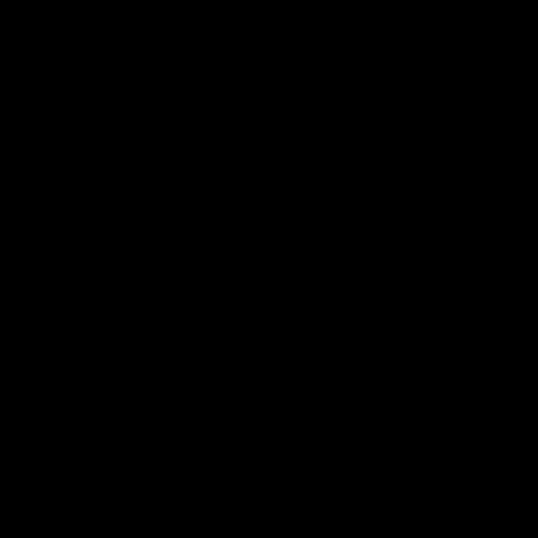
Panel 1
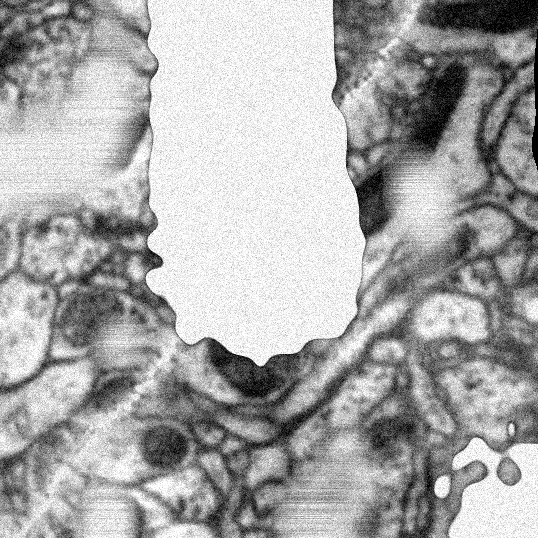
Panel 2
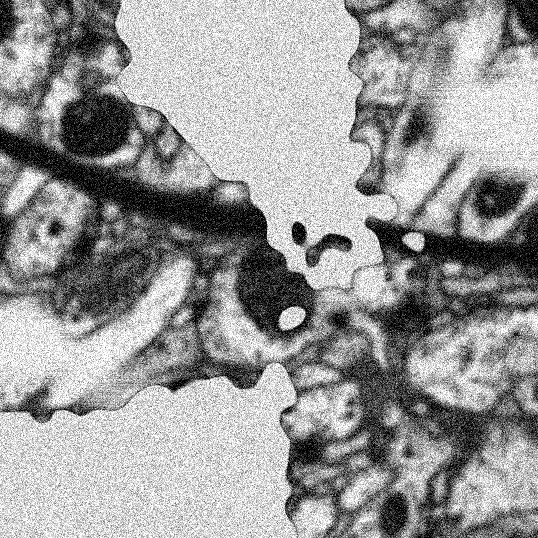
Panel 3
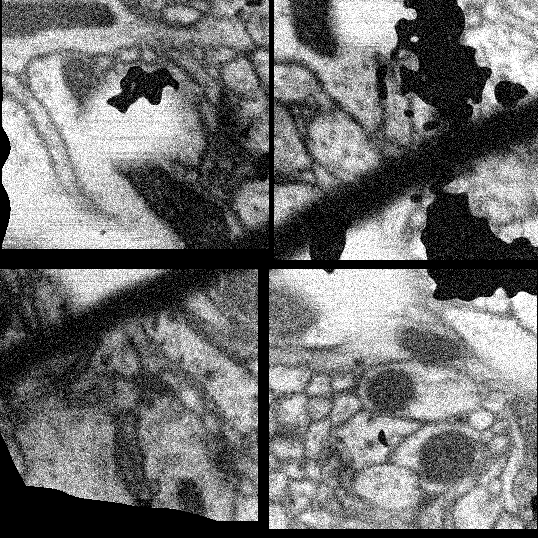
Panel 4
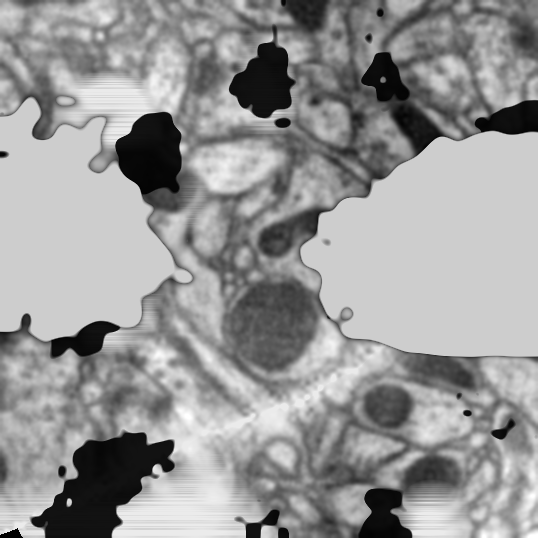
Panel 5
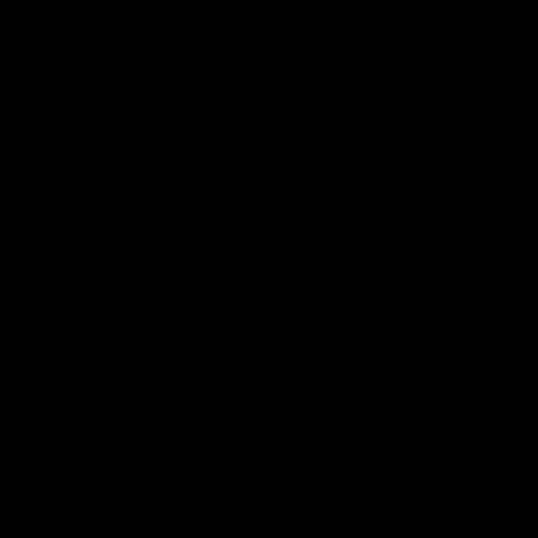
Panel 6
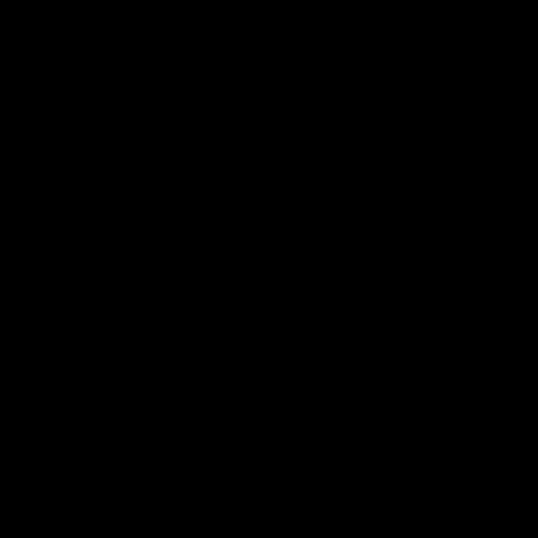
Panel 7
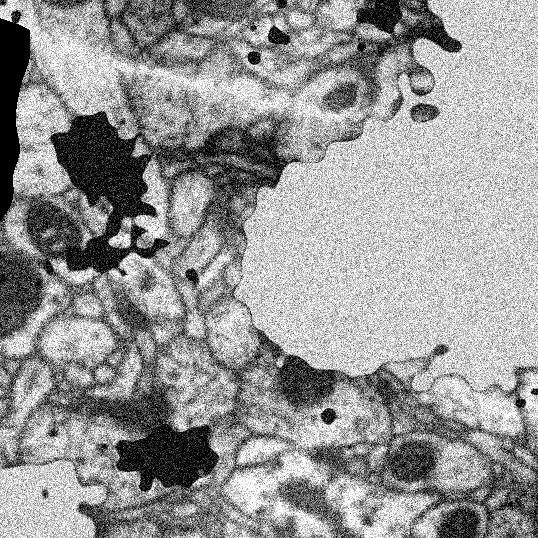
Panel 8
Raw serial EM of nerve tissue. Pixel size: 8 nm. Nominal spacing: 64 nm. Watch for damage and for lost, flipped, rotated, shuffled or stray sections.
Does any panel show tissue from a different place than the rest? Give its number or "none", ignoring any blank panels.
none

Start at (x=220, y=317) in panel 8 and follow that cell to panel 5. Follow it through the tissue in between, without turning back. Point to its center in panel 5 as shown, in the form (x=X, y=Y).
(x=211, y=233)

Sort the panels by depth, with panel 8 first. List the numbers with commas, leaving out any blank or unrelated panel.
8, 3, 4, 2, 5

